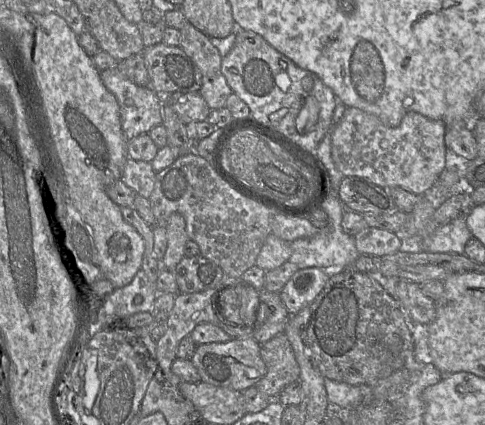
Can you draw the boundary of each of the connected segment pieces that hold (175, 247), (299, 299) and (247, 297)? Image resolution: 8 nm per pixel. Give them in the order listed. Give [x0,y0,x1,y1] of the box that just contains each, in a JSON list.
[[161,212,188,271],[280,268,330,315],[218,285,259,326]]

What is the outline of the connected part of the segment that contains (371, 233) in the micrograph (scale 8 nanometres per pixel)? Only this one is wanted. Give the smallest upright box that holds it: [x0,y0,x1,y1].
[354,226,402,255]

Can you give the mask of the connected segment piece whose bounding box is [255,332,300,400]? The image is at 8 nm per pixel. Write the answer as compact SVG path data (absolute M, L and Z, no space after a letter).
M284 332L261 344L261 357L267 373L255 386L271 400L277 400L283 388L299 380L300 375L292 346Z

